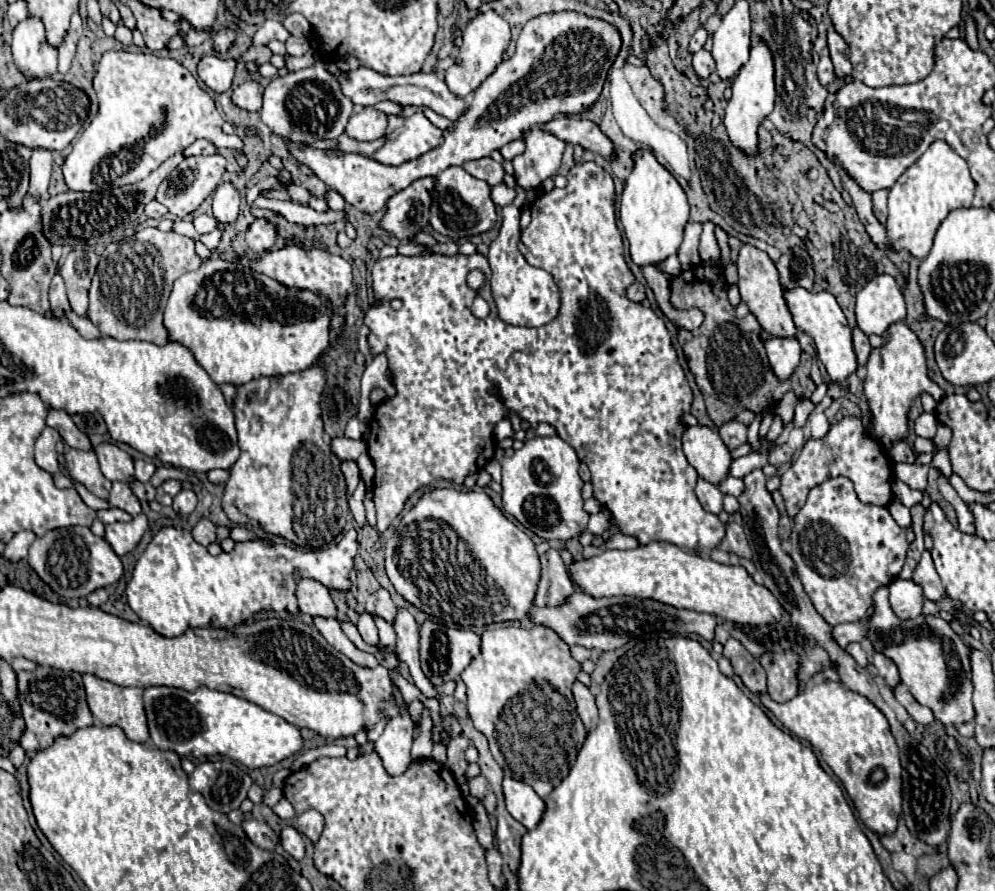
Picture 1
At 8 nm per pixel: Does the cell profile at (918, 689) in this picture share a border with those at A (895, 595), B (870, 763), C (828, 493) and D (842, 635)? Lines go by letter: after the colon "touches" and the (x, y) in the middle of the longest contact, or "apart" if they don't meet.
A: touches (894, 611)
B: apart
C: touches (873, 592)
D: touches (867, 628)

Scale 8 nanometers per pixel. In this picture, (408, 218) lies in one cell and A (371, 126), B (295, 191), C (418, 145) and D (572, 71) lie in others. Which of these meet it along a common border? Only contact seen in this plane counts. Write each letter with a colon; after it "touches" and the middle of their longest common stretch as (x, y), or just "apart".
A: apart
B: apart
C: apart
D: touches (406, 187)

